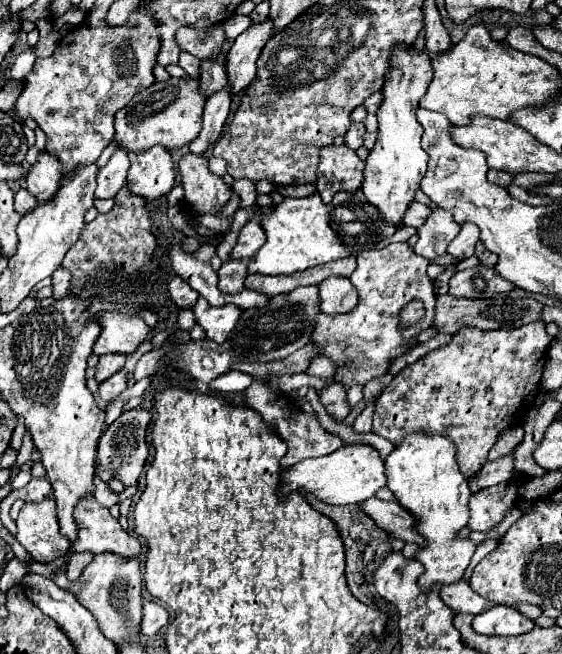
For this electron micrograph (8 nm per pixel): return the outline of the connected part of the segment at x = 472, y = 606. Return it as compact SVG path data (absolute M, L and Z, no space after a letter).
M461 578L457 584L443 586L441 600L455 612L467 612L467 614L481 614L495 606L495 604L489 604L489 600L481 598L477 592L473 592L473 588L469 588L465 578Z

